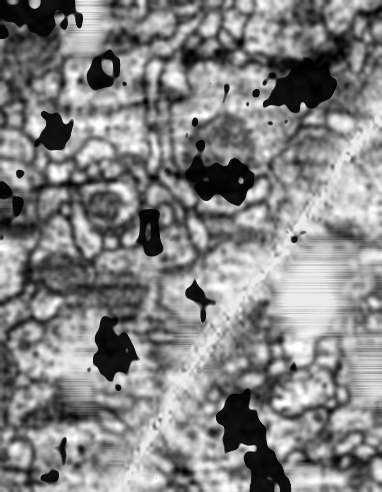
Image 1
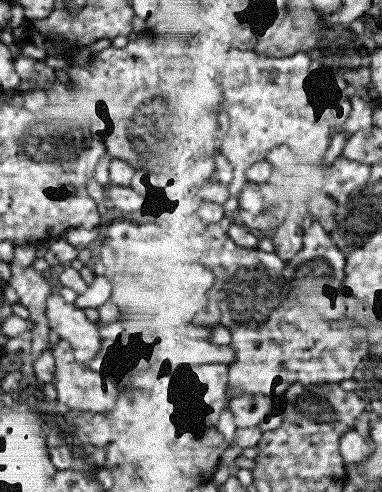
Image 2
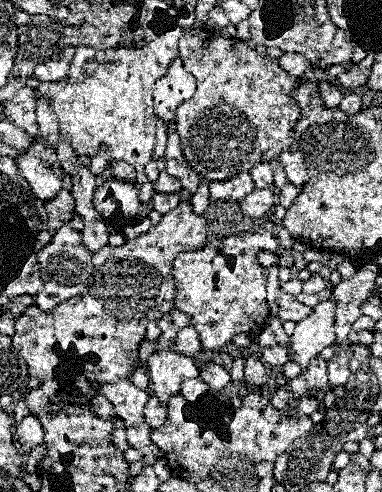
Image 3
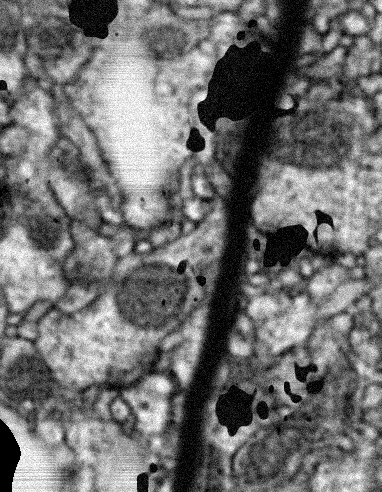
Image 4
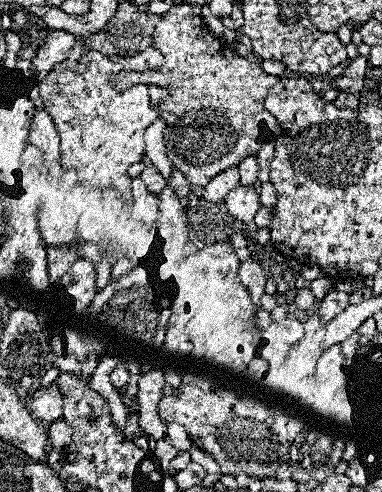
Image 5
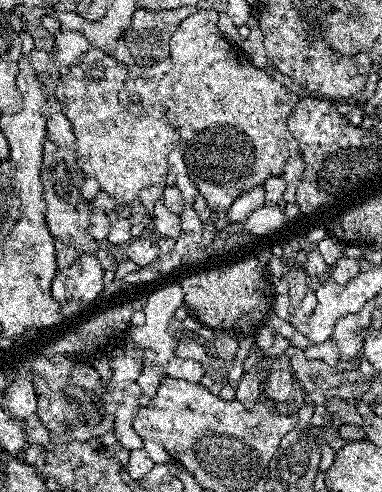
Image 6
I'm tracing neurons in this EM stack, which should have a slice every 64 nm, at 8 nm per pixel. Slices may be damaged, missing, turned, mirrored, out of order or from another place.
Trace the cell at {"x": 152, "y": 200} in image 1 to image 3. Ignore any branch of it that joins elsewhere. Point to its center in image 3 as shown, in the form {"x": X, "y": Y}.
{"x": 167, "y": 184}

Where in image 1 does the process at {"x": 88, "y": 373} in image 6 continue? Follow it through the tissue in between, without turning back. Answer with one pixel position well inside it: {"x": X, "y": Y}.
{"x": 110, "y": 423}

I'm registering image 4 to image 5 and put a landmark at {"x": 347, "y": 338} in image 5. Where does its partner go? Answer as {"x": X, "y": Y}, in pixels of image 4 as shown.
{"x": 341, "y": 314}

